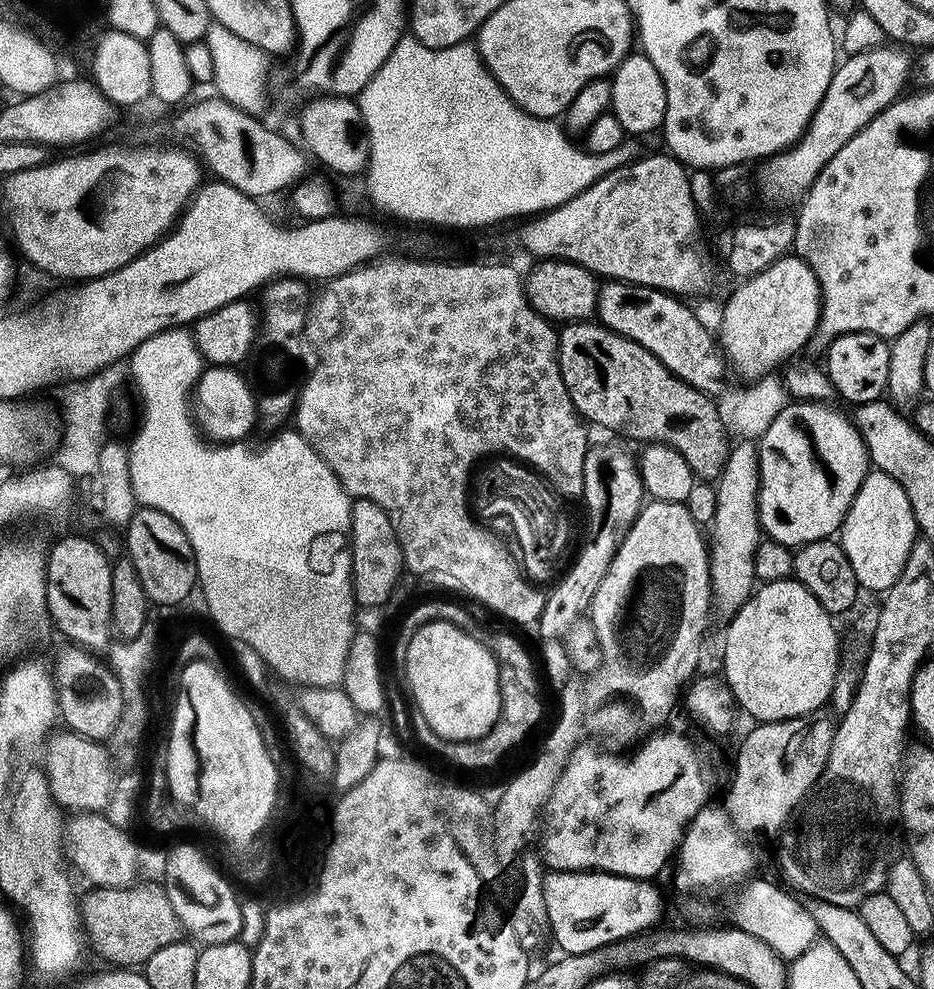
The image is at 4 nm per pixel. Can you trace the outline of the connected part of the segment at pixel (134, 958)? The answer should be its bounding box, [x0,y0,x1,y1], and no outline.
[80,882,185,970]

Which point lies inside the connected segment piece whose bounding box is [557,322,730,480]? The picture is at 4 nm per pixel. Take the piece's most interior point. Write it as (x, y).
(614, 382)

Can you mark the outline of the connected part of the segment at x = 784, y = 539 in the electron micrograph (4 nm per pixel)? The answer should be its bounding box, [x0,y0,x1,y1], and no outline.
[758,402,870,546]

